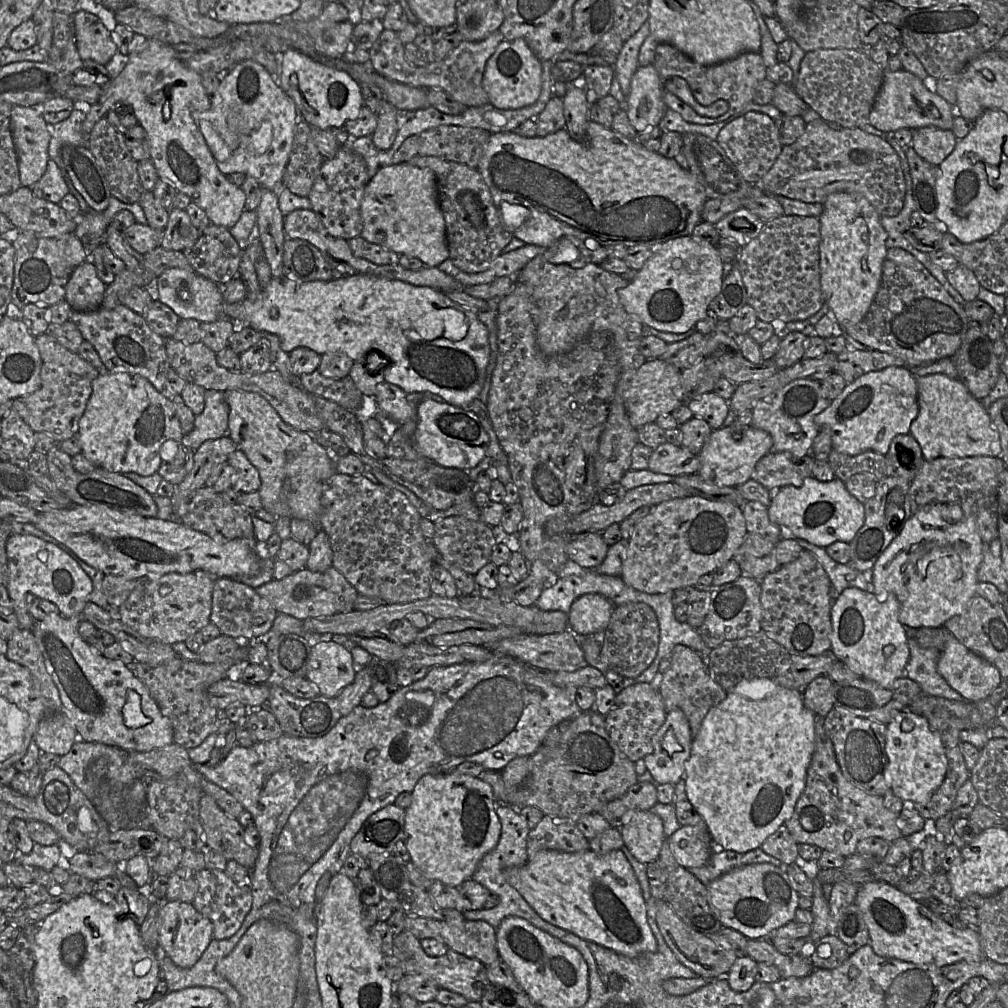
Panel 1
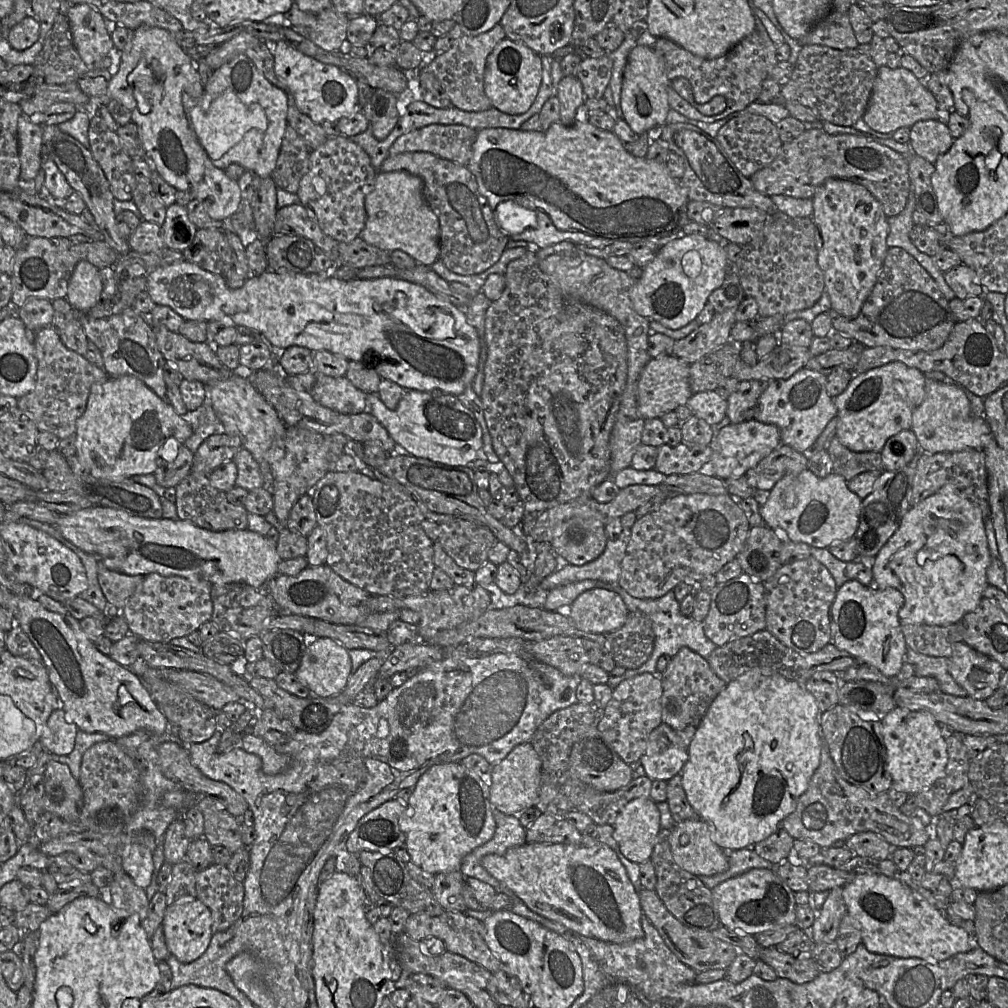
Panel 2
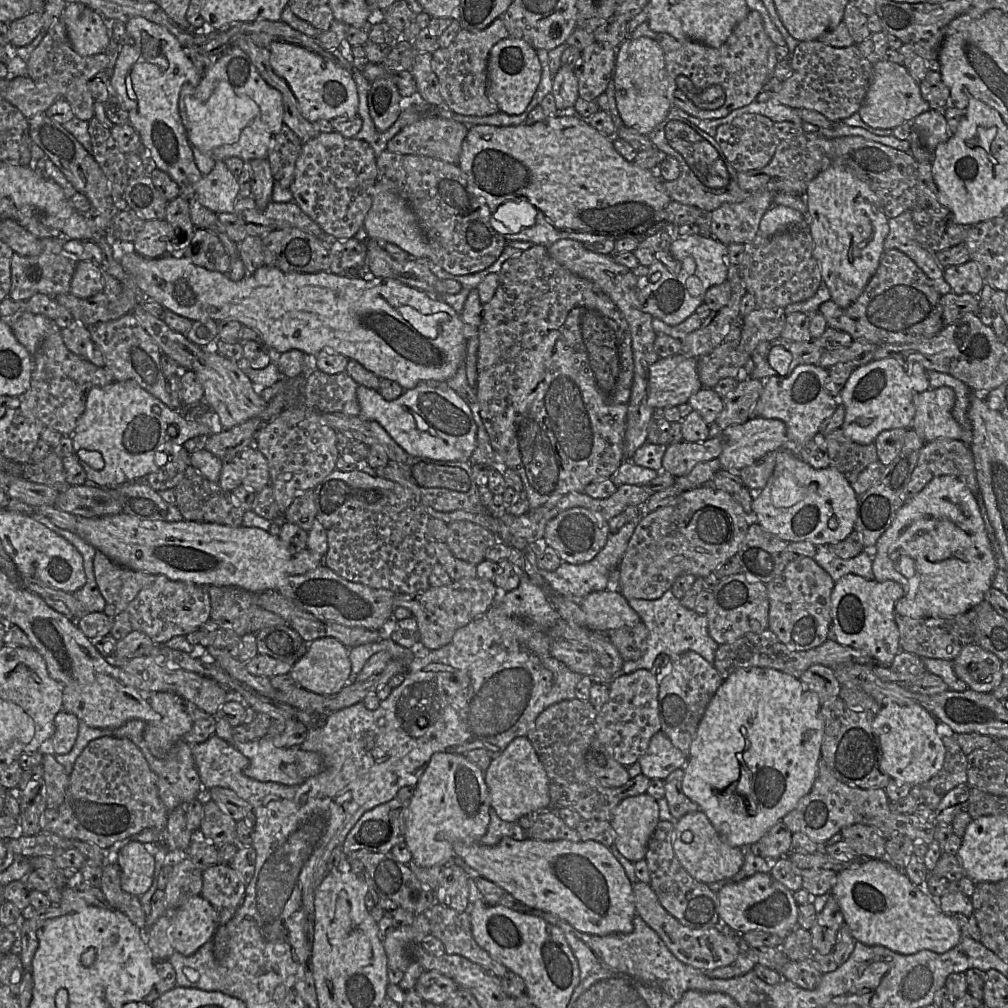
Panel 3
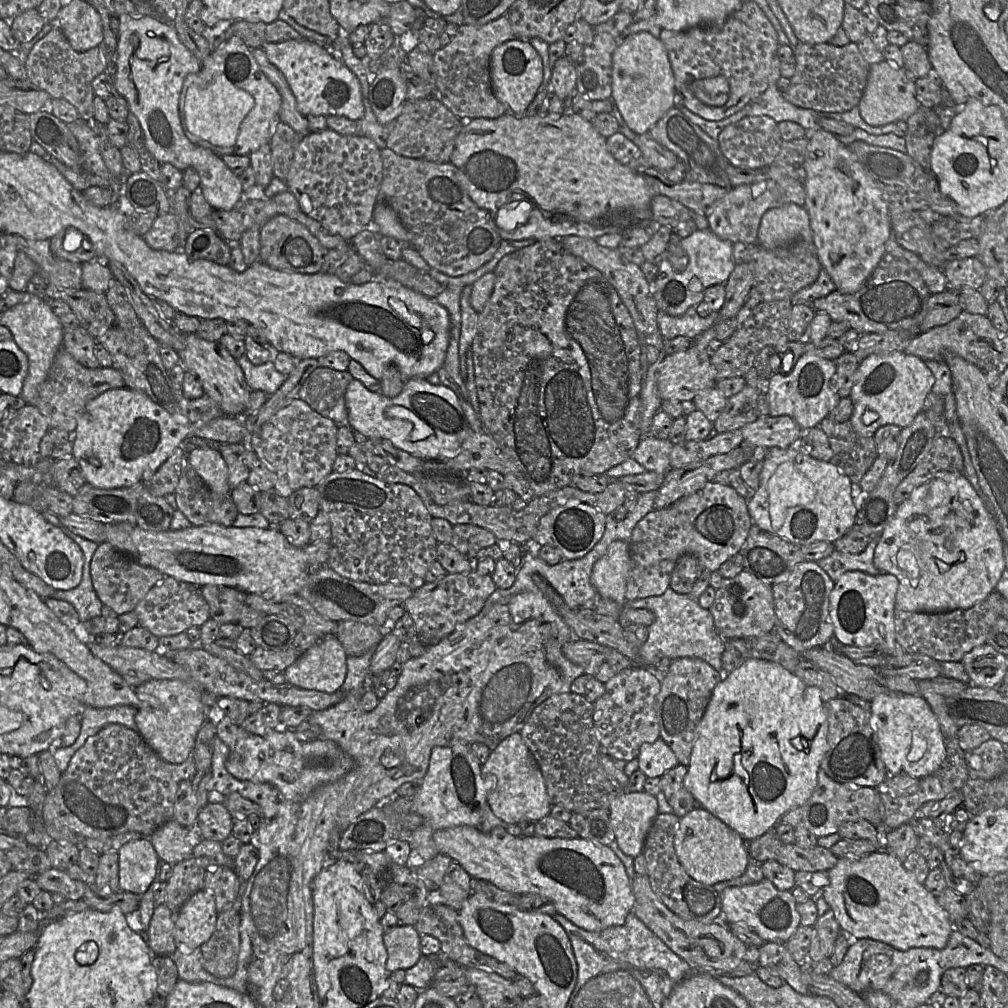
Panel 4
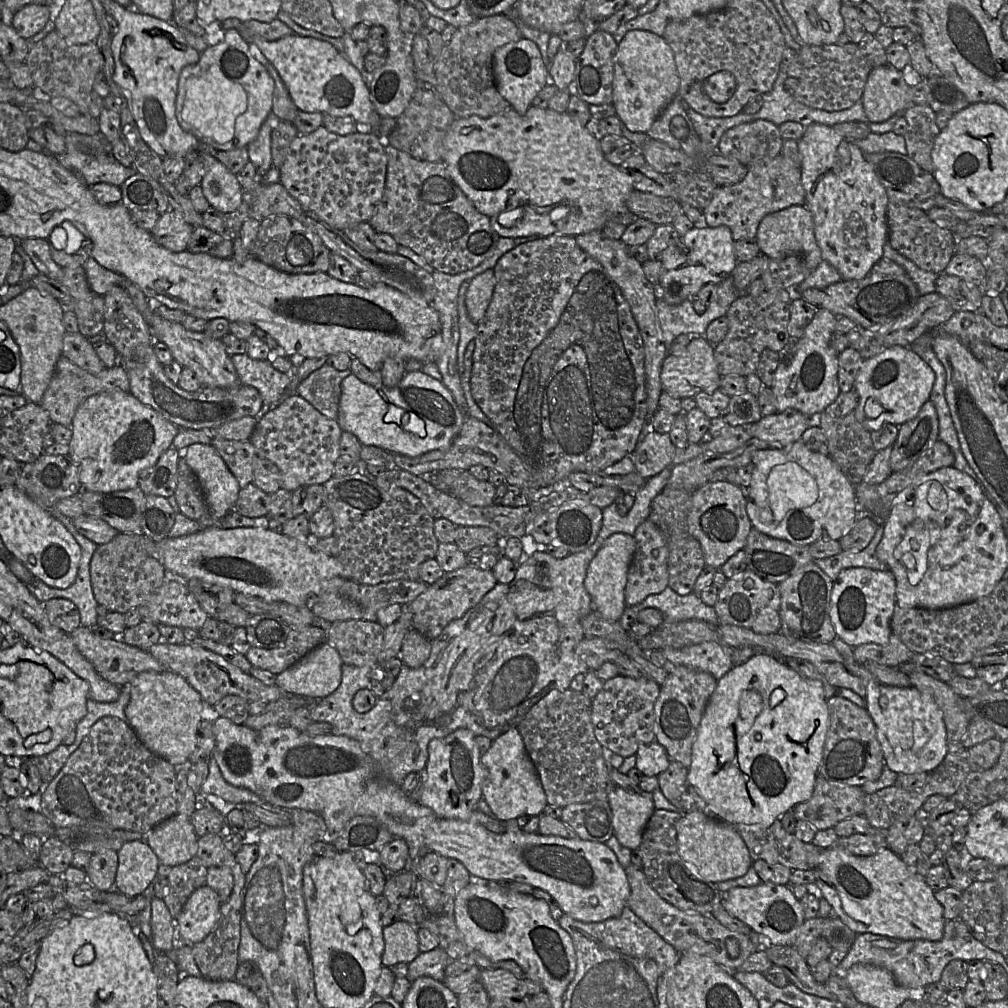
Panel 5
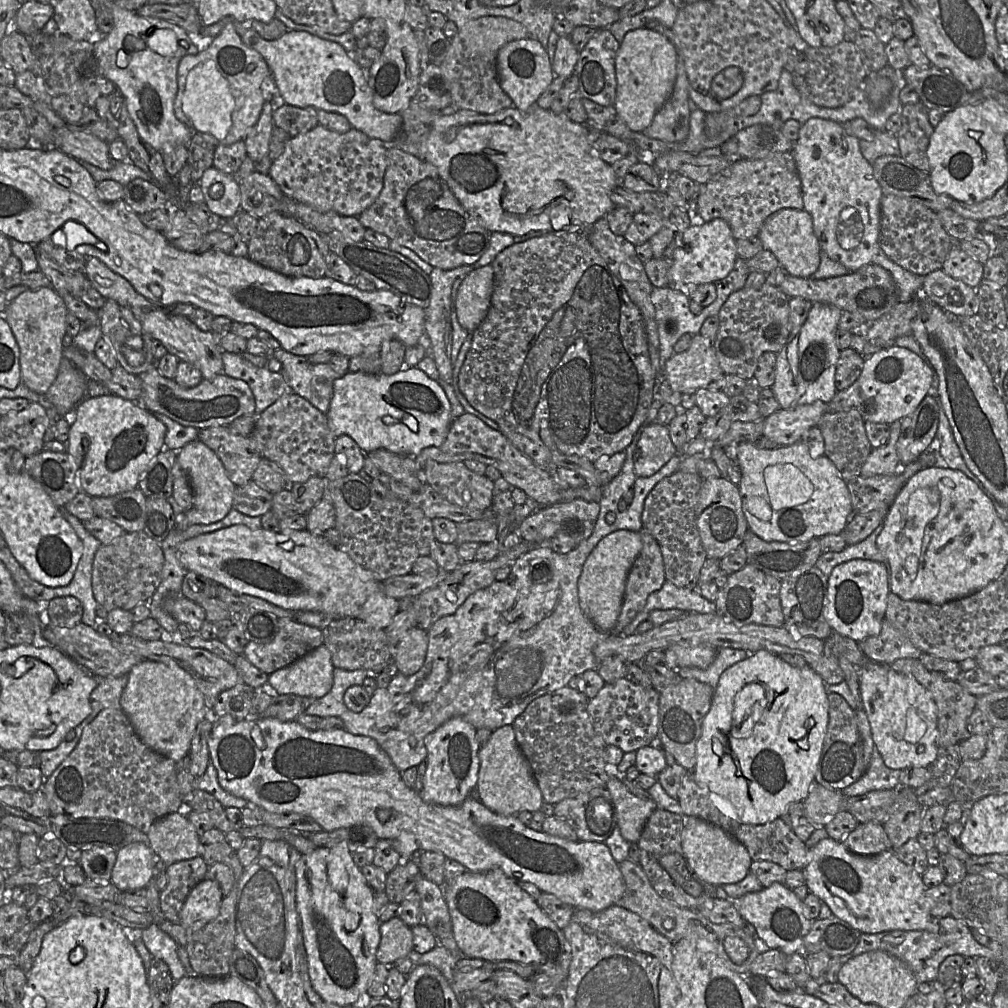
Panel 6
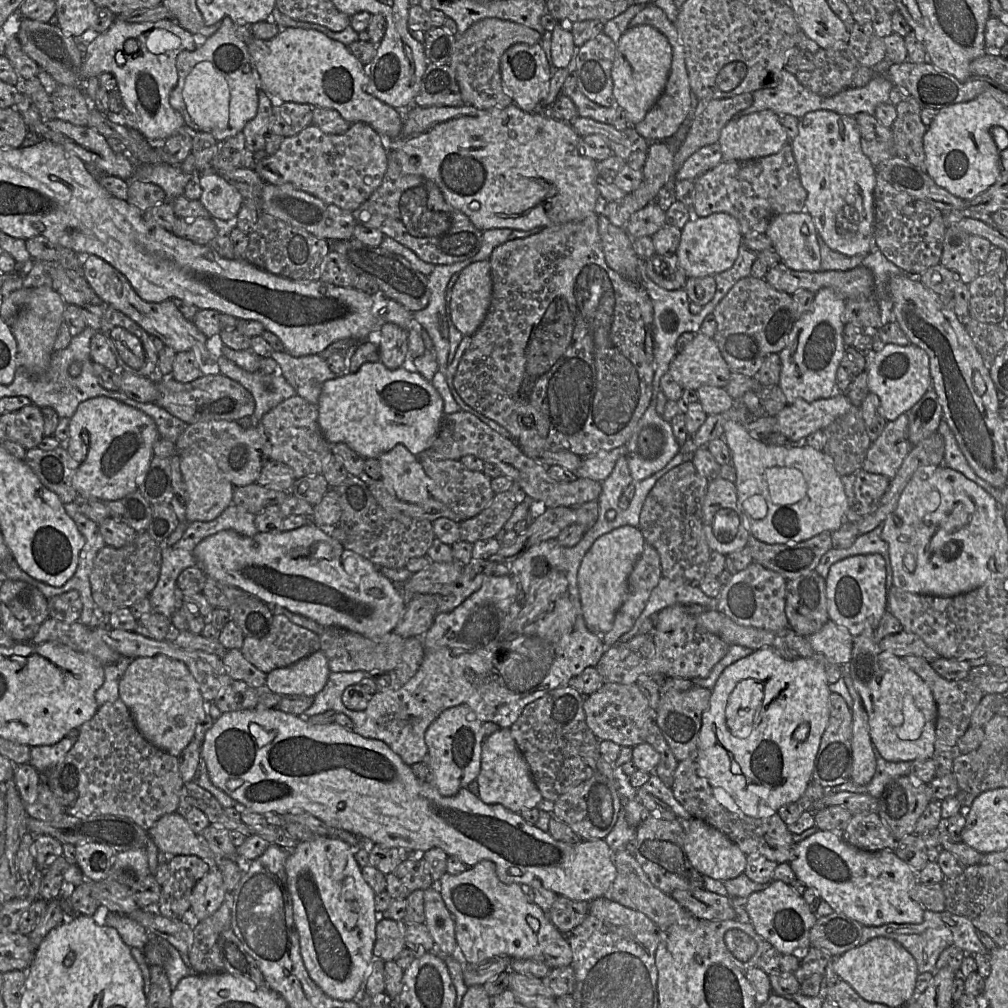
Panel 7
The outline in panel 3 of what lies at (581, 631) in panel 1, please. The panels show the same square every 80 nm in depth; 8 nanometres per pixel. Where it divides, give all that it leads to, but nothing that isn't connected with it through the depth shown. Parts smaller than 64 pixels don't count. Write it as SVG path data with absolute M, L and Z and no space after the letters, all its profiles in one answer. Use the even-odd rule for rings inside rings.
M619 590L591 592L579 605L586 615L586 627L593 631L607 632L623 626L634 626L641 621Z

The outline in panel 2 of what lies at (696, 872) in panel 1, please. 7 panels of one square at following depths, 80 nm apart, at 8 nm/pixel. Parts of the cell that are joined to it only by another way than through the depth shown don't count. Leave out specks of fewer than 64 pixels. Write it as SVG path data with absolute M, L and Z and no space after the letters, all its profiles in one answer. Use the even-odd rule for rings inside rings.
M744 848L724 851L729 860L729 868L725 872L712 876L698 876L710 890L720 883L743 874L750 869L763 868L776 873L776 864L763 859L753 849Z

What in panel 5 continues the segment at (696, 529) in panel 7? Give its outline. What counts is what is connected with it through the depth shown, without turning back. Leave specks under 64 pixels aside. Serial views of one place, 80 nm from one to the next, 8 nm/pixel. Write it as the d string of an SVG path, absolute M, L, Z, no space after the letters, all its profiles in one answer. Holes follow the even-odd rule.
M665 487L652 501L648 517L667 537L668 586L679 595L688 595L694 591L696 580L706 565L700 542L690 534L688 529L687 518L691 508L692 494L693 492Z

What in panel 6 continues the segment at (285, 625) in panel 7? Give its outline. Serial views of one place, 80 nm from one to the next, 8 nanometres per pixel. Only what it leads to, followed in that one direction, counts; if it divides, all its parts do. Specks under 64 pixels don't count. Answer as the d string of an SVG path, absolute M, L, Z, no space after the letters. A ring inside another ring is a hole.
M281 617L278 623L279 631L272 642L248 641L243 652L254 666L268 675L323 645L323 632L319 628L301 624L292 617Z

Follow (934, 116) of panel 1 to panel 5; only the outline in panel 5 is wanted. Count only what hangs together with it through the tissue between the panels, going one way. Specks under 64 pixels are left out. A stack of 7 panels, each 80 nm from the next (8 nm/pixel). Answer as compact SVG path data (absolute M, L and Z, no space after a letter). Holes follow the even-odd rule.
M888 63L872 68L862 95L866 116L871 122L884 122L915 105L911 100L911 89L903 73Z

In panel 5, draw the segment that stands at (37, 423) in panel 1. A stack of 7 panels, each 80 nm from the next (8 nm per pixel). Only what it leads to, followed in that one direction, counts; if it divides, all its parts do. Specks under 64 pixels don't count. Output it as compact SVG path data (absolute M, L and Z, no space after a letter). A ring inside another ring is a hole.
M61 356L56 363L54 375L39 404L48 412L51 423L71 427L77 408L86 398L100 392L114 390L130 391L127 372L120 364L105 368L97 374L90 374L65 356Z

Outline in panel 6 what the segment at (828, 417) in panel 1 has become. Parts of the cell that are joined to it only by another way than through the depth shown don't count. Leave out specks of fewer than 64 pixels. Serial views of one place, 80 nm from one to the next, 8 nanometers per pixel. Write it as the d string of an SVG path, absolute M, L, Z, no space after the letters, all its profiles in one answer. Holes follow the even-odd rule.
M896 345L866 357L864 368L857 380L862 394L860 412L863 419L874 423L892 424L912 414L927 396L934 372L925 358Z

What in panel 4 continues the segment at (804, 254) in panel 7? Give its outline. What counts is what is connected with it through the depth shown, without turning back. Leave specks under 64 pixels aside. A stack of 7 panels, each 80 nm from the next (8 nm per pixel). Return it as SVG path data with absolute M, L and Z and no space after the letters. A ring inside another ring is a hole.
M787 203L763 214L757 236L759 246L776 249L797 241L813 242L810 218L805 207Z

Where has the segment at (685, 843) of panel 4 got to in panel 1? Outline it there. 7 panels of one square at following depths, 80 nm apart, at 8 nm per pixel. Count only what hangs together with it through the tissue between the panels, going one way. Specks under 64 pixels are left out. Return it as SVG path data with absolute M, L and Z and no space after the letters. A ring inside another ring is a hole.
M681 825L667 840L675 861L684 868L705 865L713 852L709 831L694 826ZM681 840L686 841L685 847L680 846Z

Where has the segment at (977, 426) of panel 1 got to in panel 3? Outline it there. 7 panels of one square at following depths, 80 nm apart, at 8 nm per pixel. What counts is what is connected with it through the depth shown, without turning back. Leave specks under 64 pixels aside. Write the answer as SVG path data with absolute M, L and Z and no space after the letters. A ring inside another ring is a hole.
M950 387L928 389L916 398L912 428L926 443L936 439L962 439L962 429L953 417L955 392Z

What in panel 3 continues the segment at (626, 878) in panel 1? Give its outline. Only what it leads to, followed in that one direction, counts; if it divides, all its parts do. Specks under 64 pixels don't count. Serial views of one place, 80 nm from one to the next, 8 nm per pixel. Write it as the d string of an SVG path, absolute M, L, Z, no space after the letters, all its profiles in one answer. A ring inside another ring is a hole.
M504 837L494 846L485 846L479 842L472 844L454 842L453 849L455 856L463 859L480 877L495 883L528 907L551 913L565 920L580 932L606 936L613 933L627 934L634 929L636 905L633 884L610 849L600 842L541 841L530 838L514 840Z

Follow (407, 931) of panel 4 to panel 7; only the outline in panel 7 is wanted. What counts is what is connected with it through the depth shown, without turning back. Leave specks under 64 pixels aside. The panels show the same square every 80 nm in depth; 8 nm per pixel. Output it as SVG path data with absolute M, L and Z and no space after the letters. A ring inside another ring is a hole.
M379 918L376 924L376 940L373 948L374 957L384 962L395 961L406 948L404 923L391 919Z

